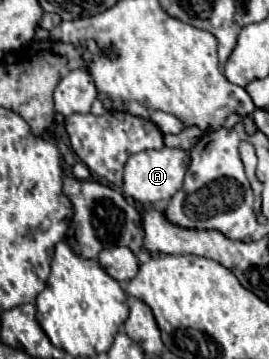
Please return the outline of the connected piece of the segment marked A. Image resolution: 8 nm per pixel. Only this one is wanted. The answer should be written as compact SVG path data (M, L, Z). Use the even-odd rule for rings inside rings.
M163 147L159 151L135 153L125 163L123 191L139 203L157 203L163 199L171 199L183 187L183 177L187 169L189 169L189 153L183 149Z

